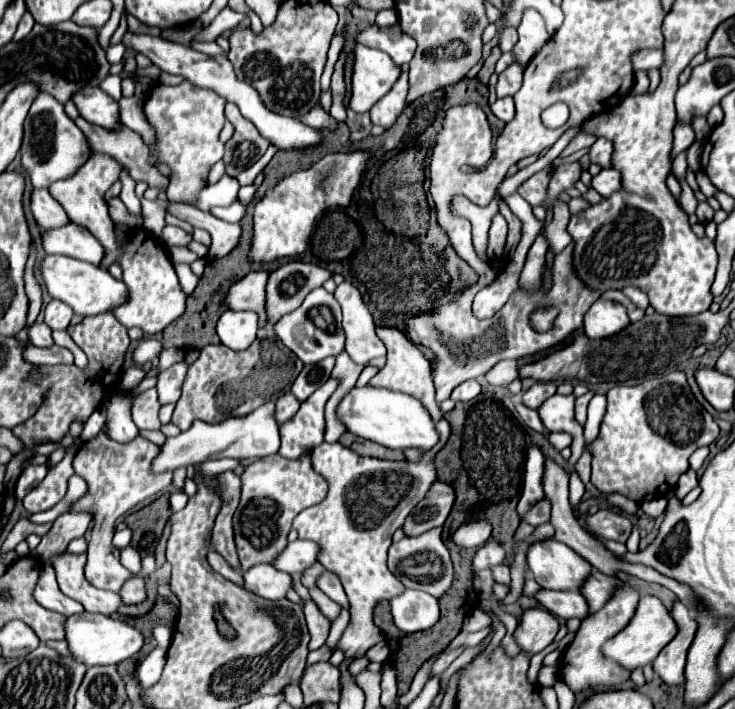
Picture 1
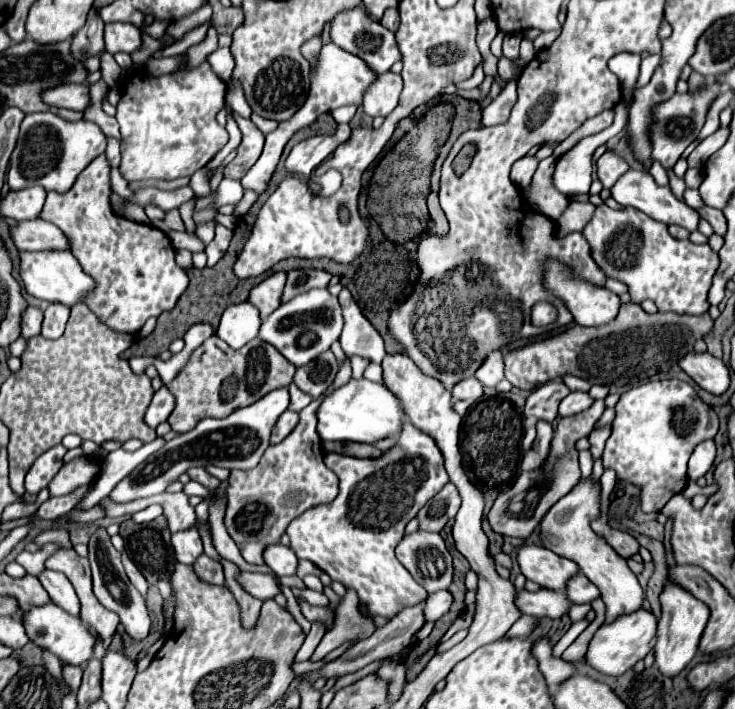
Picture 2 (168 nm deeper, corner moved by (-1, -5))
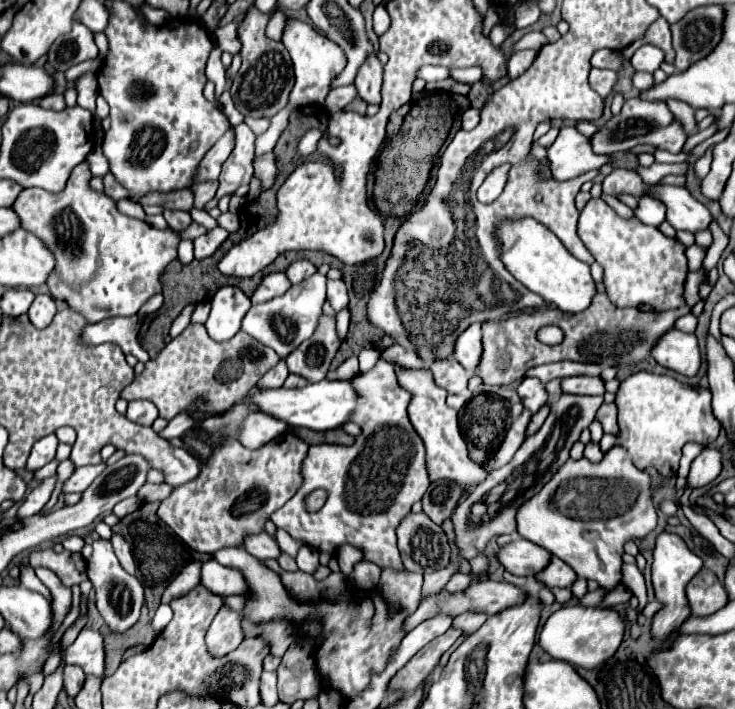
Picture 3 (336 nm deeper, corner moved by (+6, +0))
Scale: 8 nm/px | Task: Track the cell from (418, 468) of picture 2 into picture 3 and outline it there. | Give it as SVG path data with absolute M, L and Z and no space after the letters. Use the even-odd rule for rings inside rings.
M379 360L369 372L355 374L351 380L351 386L355 386L361 402L355 406L355 424L363 428L363 432L357 436L357 442L351 446L339 446L339 444L317 444L309 448L307 458L303 460L303 484L301 492L297 492L287 504L283 504L271 520L277 528L287 530L293 538L305 540L315 550L335 552L341 544L353 544L359 550L363 550L365 560L375 562L377 566L385 568L399 568L403 570L399 550L397 550L397 538L395 530L403 516L411 512L411 506L423 498L425 490L429 488L429 478L425 470L425 446L415 434L415 428L411 426L407 418L407 406L413 398L411 392L399 386L395 368L389 362ZM317 488L325 488L329 492L329 498L325 506L319 512L307 512L303 506L303 498Z

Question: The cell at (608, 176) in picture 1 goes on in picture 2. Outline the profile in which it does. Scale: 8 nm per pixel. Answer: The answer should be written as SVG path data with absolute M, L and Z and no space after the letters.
M634 169L626 171L626 175L622 175L622 177L614 183L614 187L610 189L610 193L612 193L612 197L614 197L620 205L632 205L632 207L644 211L646 215L650 215L652 219L662 221L662 223L666 223L666 225L676 223L676 225L680 225L680 227L684 227L684 229L688 229L688 231L694 231L694 229L698 227L698 219L700 219L698 211L692 209L692 207L688 207L686 203L678 201L678 199L672 195L670 187L660 187L660 185L656 185L656 181L654 181L654 177L652 177L650 173L634 171Z

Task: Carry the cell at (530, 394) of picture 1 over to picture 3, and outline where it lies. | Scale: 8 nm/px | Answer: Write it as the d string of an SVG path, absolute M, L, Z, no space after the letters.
M523 378L517 392L519 392L523 406L531 412L537 412L543 404L547 404L545 384L541 384L541 380L537 380L537 378Z

